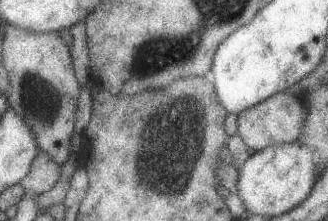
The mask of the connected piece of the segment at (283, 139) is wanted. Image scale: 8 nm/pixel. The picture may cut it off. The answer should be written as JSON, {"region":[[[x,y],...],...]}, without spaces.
{"region":[[[283,92],[238,114],[237,132],[245,140],[249,149],[253,151],[265,150],[265,148],[277,146],[277,144],[295,143],[303,134],[308,115],[309,110],[305,108],[305,102],[301,102],[293,94]]]}

